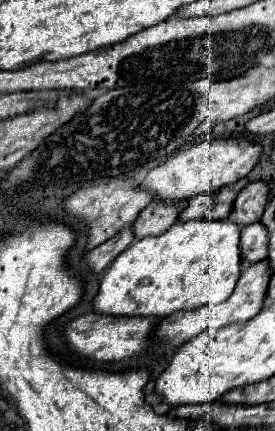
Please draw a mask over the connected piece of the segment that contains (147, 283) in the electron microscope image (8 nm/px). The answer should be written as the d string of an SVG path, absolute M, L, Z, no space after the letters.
M187 220L175 222L159 236L147 236L127 248L105 272L105 278L95 296L95 308L113 316L169 316L171 312L191 310L207 302L223 302L235 290L241 276L241 228L231 220Z

